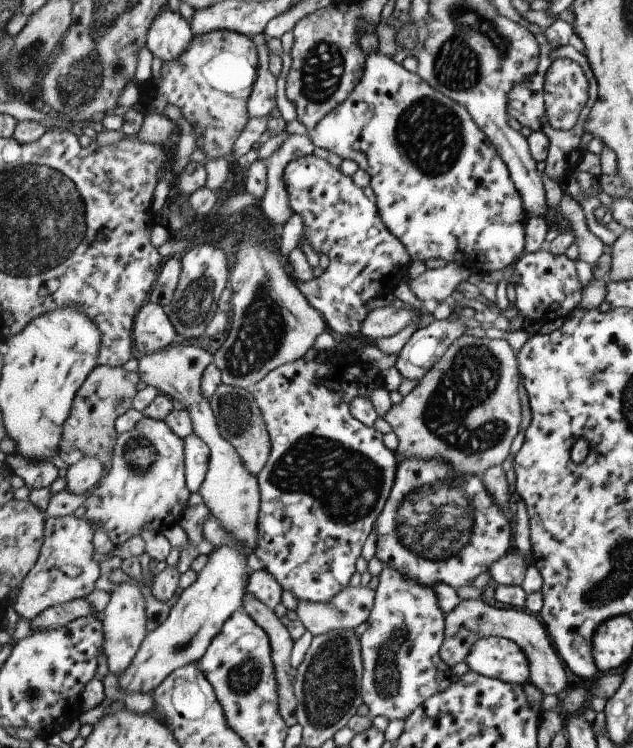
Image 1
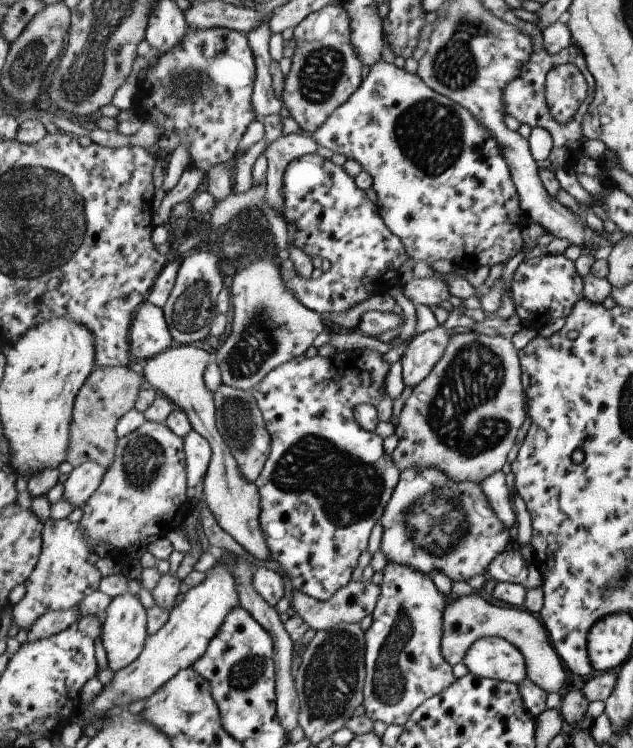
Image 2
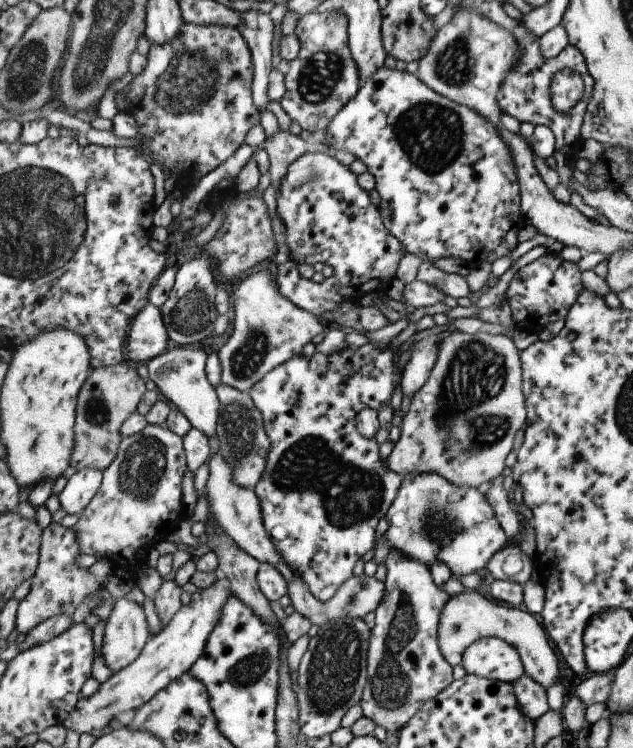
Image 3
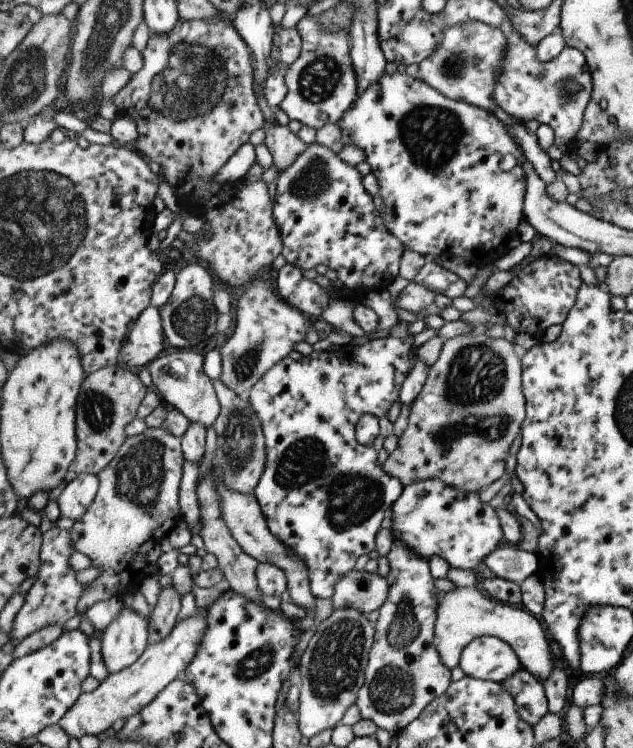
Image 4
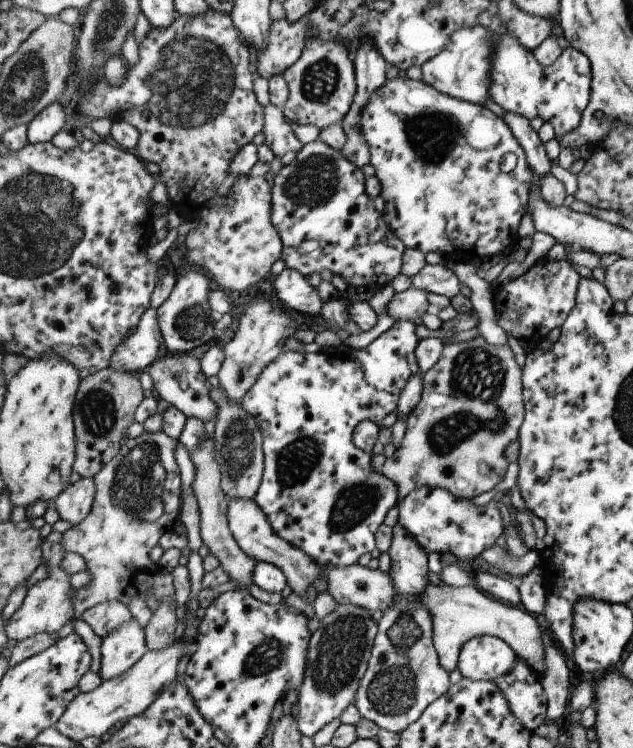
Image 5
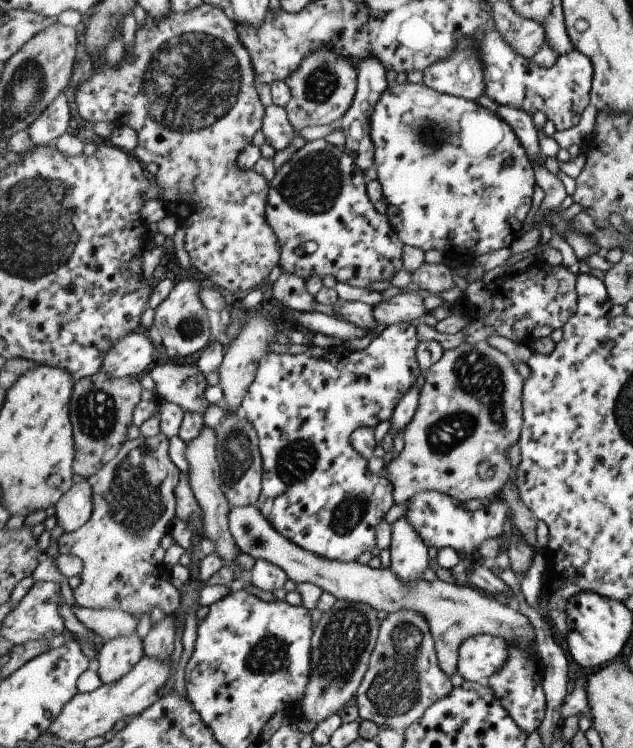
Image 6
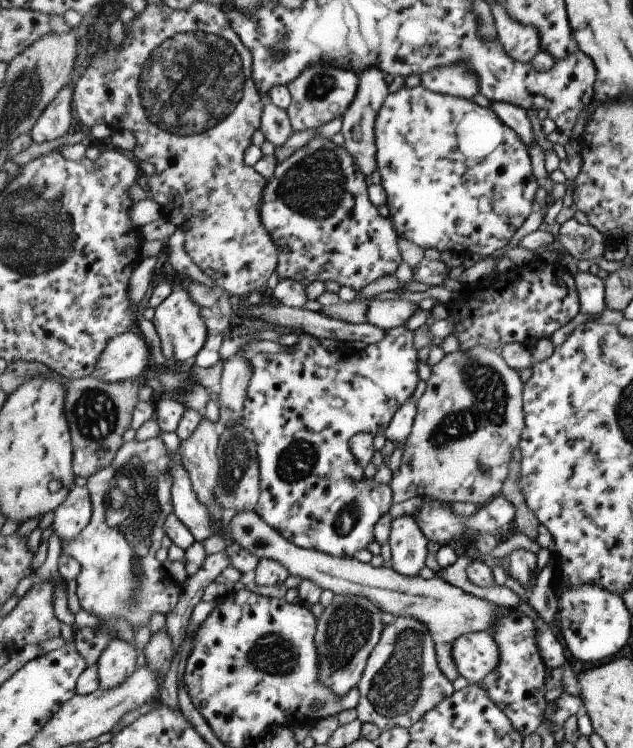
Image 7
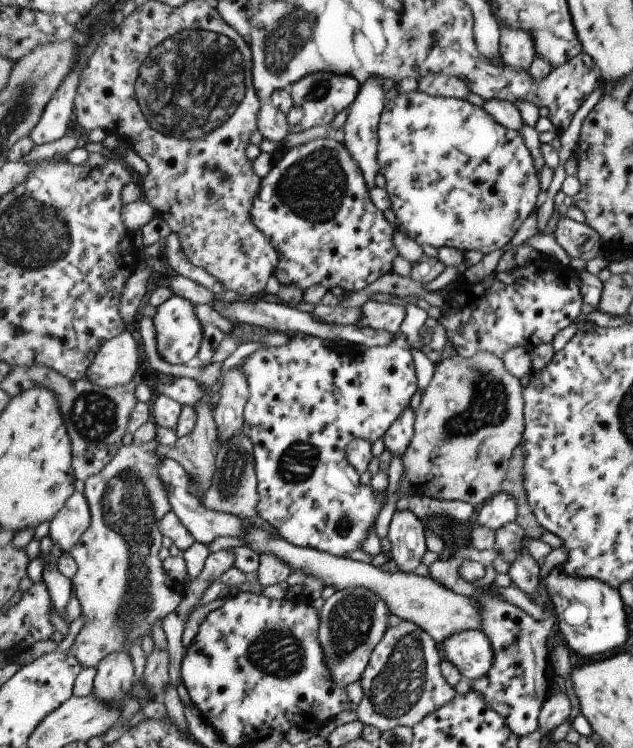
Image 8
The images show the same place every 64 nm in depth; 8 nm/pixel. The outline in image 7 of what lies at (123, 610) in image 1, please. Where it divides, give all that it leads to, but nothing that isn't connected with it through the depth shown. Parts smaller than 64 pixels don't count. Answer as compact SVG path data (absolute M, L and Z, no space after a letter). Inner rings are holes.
M117 638L109 642L98 663L101 689L113 689L125 684L137 669L137 645Z

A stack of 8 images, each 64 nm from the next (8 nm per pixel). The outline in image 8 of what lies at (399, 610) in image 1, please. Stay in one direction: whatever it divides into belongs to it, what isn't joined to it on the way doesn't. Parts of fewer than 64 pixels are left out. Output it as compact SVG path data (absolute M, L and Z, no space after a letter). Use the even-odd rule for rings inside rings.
M412 510L396 511L391 519L387 536L392 544L392 559L401 572L410 573L421 564L427 552L424 520ZM403 620L396 627L389 627L360 680L365 698L357 707L358 719L383 732L397 727L413 729L432 712L449 704L458 694L442 673L442 659L439 643L417 623Z

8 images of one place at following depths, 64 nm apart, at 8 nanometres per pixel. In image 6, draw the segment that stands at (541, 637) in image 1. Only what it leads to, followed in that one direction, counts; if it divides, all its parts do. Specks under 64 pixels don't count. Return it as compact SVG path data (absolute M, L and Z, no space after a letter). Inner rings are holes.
M255 504L235 506L230 513L230 528L233 537L242 553L256 560L265 559L277 564L287 572L288 578L299 584L312 583L323 591L333 595L337 600L359 602L373 606L377 611L388 614L399 610L413 610L423 614L431 626L441 669L448 676L458 673L459 650L461 644L475 635L491 634L492 636L513 642L519 648L525 648L529 654L539 655L537 650L537 634L535 626L520 610L501 604L485 592L467 585L451 584L441 578L436 580L419 580L419 582L403 582L391 569L373 569L363 566L361 562L343 562L321 558L309 550L294 544L273 529L271 522Z

